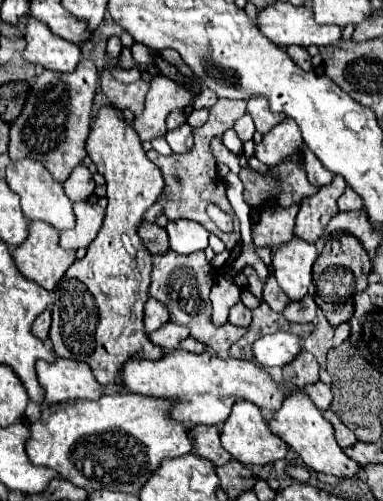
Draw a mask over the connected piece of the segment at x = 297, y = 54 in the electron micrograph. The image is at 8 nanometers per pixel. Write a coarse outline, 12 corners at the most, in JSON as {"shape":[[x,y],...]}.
{"shape":[[287,47],[287,53],[303,71],[311,69],[305,47]]}

